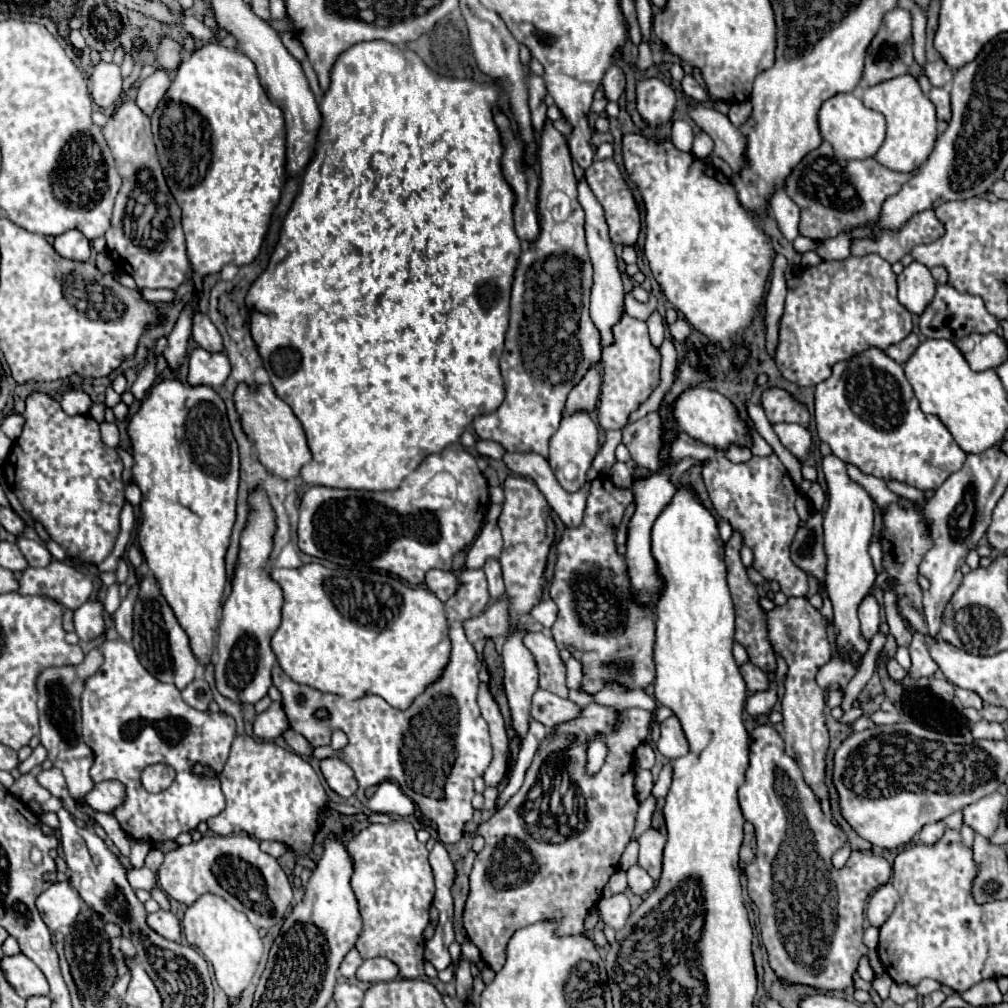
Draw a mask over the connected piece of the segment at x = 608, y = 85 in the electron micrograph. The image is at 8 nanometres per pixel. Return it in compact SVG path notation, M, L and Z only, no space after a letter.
M612 65L612 67L604 73L602 85L604 85L604 91L606 91L608 101L618 101L618 97L624 93L624 85L626 85L626 79L624 79L622 69L620 69L618 65Z

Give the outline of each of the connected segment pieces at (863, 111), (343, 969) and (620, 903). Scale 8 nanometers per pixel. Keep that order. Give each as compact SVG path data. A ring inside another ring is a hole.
M838 93L830 97L828 101L822 103L818 111L818 125L820 125L820 135L824 141L828 141L842 159L868 159L874 157L874 153L880 149L886 137L886 121L882 113L866 109L862 101L852 95L852 93Z
M352 949L346 957L344 957L344 961L342 961L342 965L340 965L340 973L344 975L344 977L354 977L356 975L356 971L358 971L358 967L362 965L362 955L356 951L356 949Z
M622 893L602 899L598 903L598 913L600 913L600 919L604 921L604 925L618 931L626 925L628 917L630 917L630 901Z

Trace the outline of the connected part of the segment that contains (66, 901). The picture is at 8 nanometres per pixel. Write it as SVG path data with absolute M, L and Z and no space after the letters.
M52 883L36 899L36 907L52 933L60 927L72 925L80 913L80 897L74 887L64 883Z

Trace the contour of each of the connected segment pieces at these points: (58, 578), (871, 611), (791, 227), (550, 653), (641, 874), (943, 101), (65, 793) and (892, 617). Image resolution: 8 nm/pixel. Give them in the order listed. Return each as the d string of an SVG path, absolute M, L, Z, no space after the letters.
M52 561L42 569L28 567L18 577L18 583L18 593L40 595L72 611L86 603L94 591L94 585L86 571L62 561Z
M868 593L858 607L858 617L860 617L860 629L866 639L872 639L878 633L880 627L880 605L872 593Z
M778 189L770 201L770 209L774 213L774 219L778 221L778 227L782 235L788 241L794 241L798 237L798 225L800 225L800 209L790 197L784 193L784 189Z
M528 633L524 637L524 645L536 657L540 669L540 687L566 699L568 697L566 663L560 657L560 649L556 647L556 641L544 633Z
M634 865L628 869L628 885L636 895L644 895L654 889L654 879L640 865Z
M932 87L928 93L928 99L934 103L938 117L948 121L950 119L950 95L942 87Z
M52 767L52 769L48 769L48 771L40 771L38 773L38 783L42 785L42 787L46 787L54 797L58 797L60 801L66 801L68 797L70 797L70 791L66 789L66 779L62 777L62 771L60 769L56 769L56 767Z
M892 587L884 589L884 603L886 603L886 620L889 626L889 633L896 639L898 646L908 647L912 641L912 635L898 615L896 595L892 591Z

